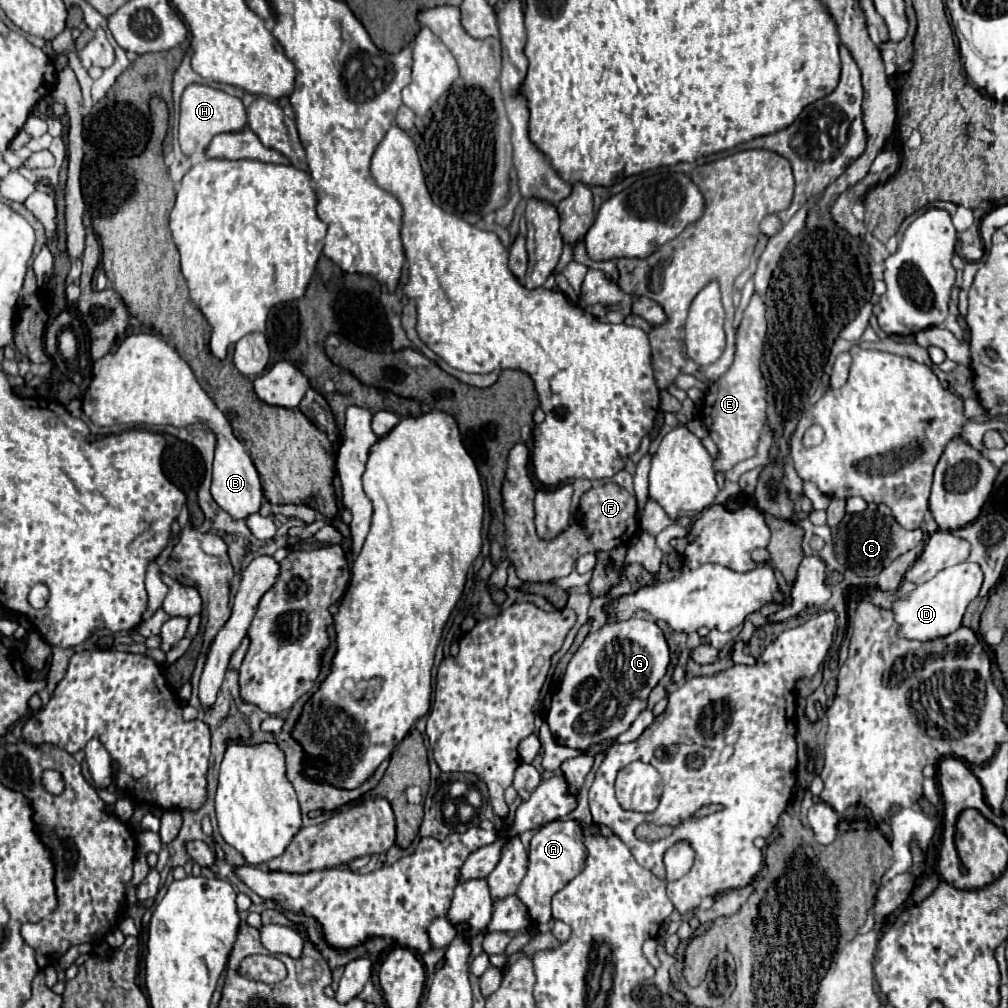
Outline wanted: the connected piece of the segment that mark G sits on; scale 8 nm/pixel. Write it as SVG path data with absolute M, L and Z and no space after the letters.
M630 618L620 624L606 624L598 632L588 634L578 652L572 656L558 694L552 698L546 722L558 744L580 748L590 756L606 752L618 734L630 728L636 716L646 708L650 690L660 682L670 664L670 650L662 630L656 622L644 618Z

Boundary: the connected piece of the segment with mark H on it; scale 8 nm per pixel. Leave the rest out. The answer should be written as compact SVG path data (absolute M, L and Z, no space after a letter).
M190 84L182 94L180 108L180 146L186 156L192 156L194 152L204 152L216 134L242 132L246 128L246 108L240 98L210 86Z

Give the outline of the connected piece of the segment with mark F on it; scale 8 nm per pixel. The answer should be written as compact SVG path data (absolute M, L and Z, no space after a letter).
M516 444L508 456L506 478L502 484L504 498L504 524L506 524L506 552L512 560L516 574L522 582L552 582L556 578L568 576L578 560L578 556L598 550L612 550L618 544L628 544L636 530L636 498L628 494L622 486L608 482L604 486L588 490L580 498L580 510L584 512L582 524L572 524L554 540L540 540L534 528L534 482L530 478L530 454L524 444Z

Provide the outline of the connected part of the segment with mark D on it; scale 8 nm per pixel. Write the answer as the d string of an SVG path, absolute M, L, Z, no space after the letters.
M962 562L952 568L938 572L932 580L916 586L906 598L898 598L892 604L894 620L898 622L898 636L906 640L920 640L930 642L944 638L960 628L962 616L970 600L974 600L982 586L982 570L978 564Z

